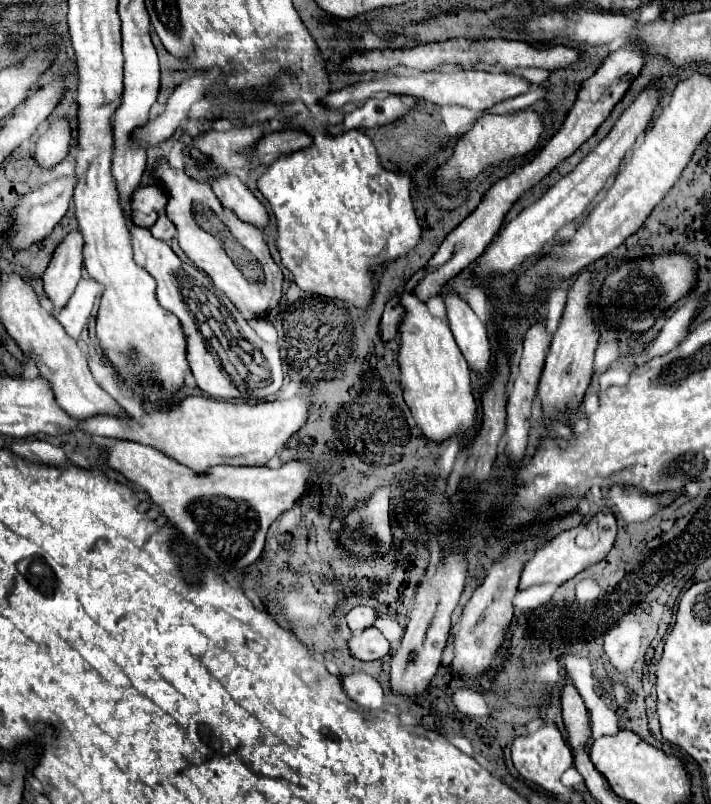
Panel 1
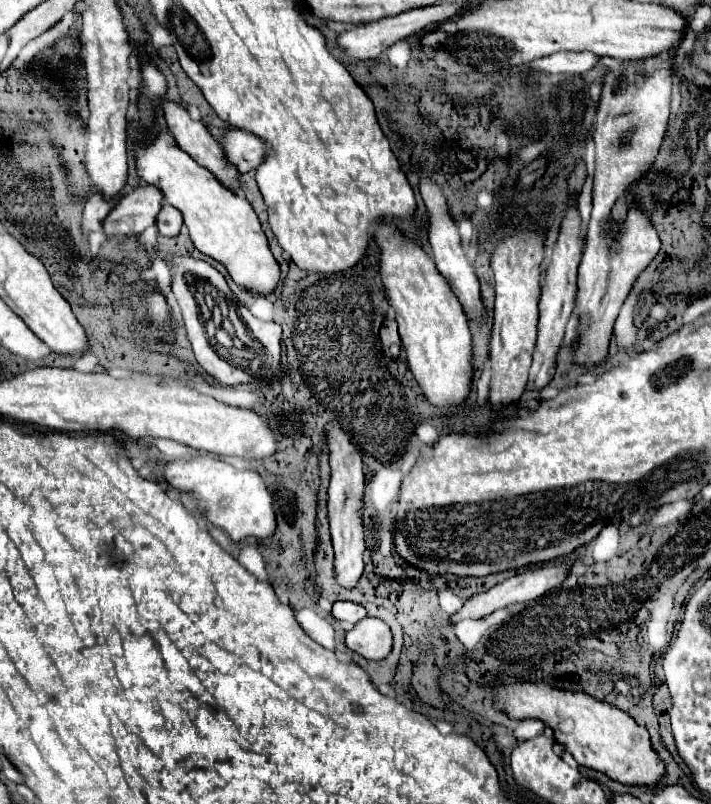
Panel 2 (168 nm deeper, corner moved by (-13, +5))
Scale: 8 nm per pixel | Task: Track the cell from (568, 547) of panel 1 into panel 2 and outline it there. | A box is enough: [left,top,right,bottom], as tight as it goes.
[450,565,570,623]

